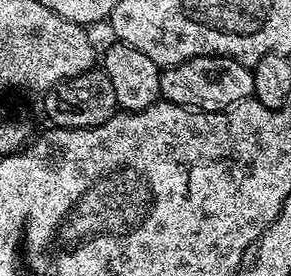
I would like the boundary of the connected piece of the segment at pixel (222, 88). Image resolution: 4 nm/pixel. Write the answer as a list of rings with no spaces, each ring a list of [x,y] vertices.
[[[194,57],[192,61],[168,66],[162,72],[161,87],[168,100],[183,103],[186,109],[202,113],[219,113],[253,97],[253,70],[250,66],[239,63],[234,57]]]

